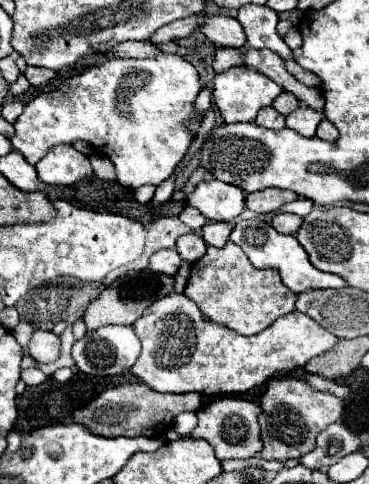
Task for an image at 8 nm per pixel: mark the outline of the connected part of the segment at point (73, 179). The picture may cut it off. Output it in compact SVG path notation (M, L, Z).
M73 146L51 148L37 164L37 176L45 184L53 186L73 186L83 178L91 178L93 166L89 156L77 152Z

